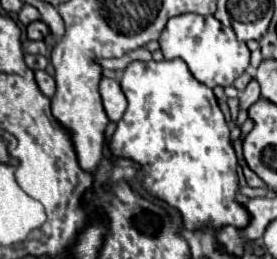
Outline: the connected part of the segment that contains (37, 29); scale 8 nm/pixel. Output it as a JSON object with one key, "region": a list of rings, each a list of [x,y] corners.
{"region":[[[33,21],[27,25],[27,37],[29,39],[43,39],[49,33],[49,27],[43,21]]]}

